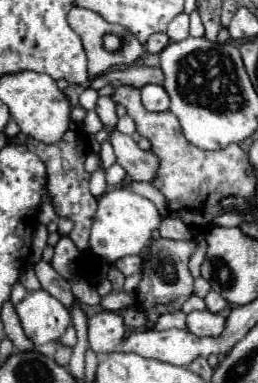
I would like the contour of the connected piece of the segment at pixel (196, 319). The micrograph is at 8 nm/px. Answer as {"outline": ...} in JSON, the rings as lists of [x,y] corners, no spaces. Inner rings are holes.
{"outline":[[[190,312],[188,318],[188,330],[196,336],[210,336],[210,338],[216,338],[222,334],[222,330],[226,328],[226,318],[220,316],[220,314],[214,314],[214,312]]]}

